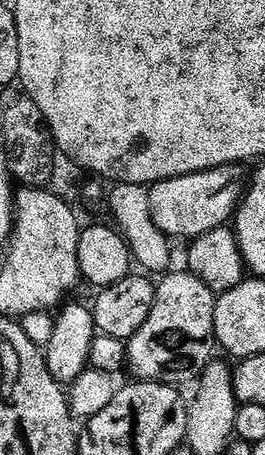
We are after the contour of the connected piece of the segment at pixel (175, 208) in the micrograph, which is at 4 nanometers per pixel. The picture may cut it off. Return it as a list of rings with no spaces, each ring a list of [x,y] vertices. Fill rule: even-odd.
[[[243,164],[218,166],[205,172],[186,174],[154,183],[149,189],[149,212],[153,212],[153,220],[157,224],[157,228],[161,228],[161,232],[171,240],[176,240],[175,238],[194,240],[202,234],[213,232],[214,229],[226,227],[234,219],[235,211],[238,210],[243,195],[248,189],[249,170],[247,174],[247,169],[248,167]]]

